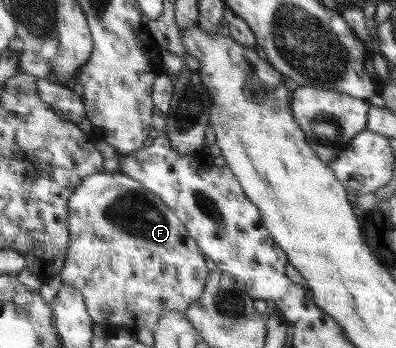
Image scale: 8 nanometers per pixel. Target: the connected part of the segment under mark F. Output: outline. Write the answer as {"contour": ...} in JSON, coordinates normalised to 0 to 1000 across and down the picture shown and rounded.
{"contour":[[[247,494],[232,500],[187,546],[177,560],[172,580],[174,601],[174,647],[177,695],[172,701],[172,724],[167,724],[167,747],[152,782],[157,813],[177,816],[182,828],[192,828],[212,848],[212,874],[217,876],[222,902],[237,928],[253,928],[265,940],[278,934],[316,931],[326,945],[348,945],[354,940],[374,940],[384,948],[394,945],[394,928],[404,917],[409,899],[424,894],[465,894],[480,882],[480,874],[500,862],[513,845],[523,790],[530,776],[520,767],[520,736],[505,718],[497,695],[480,678],[480,670],[457,644],[457,635],[442,621],[442,609],[424,601],[424,592],[407,575],[404,560],[389,557],[374,540],[366,540],[354,523],[328,514],[328,506],[303,494]]]}

